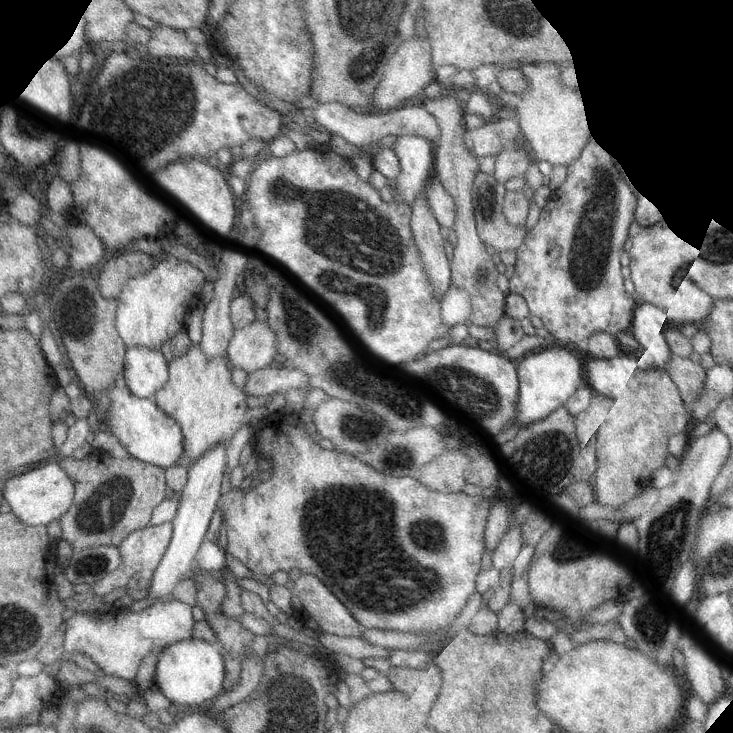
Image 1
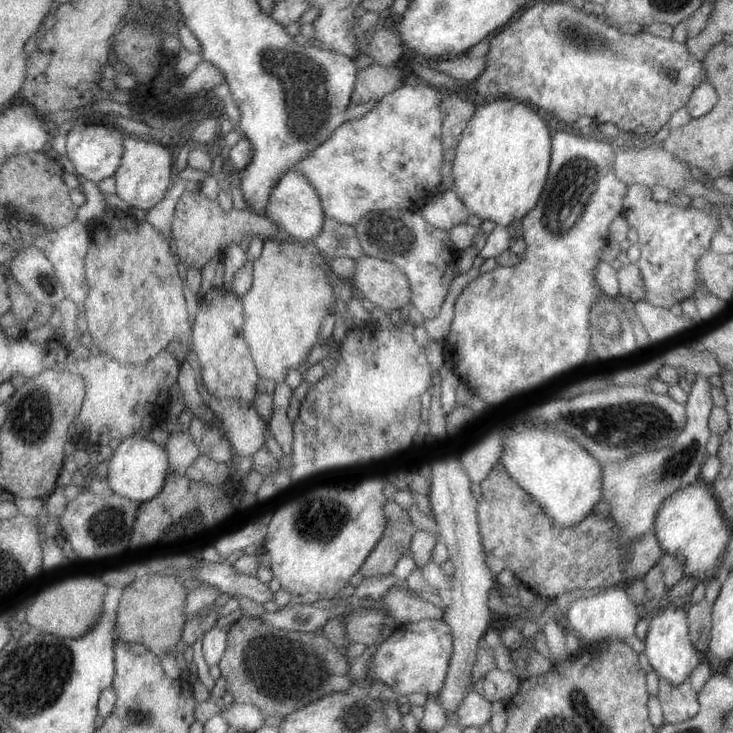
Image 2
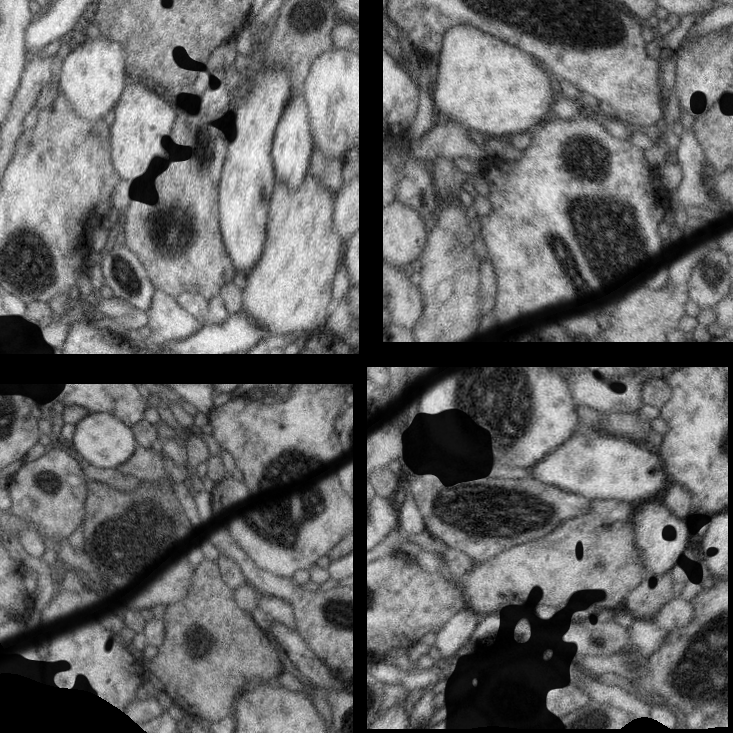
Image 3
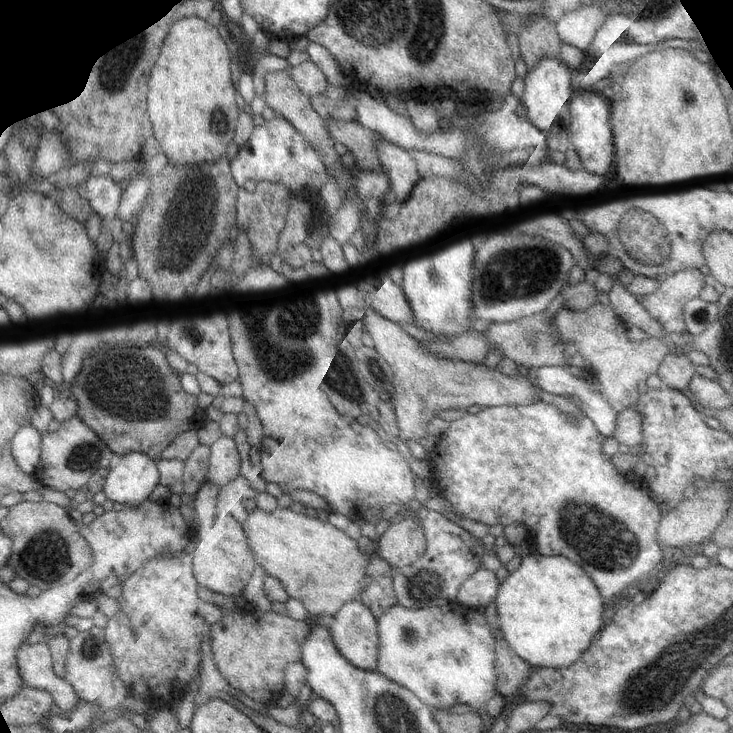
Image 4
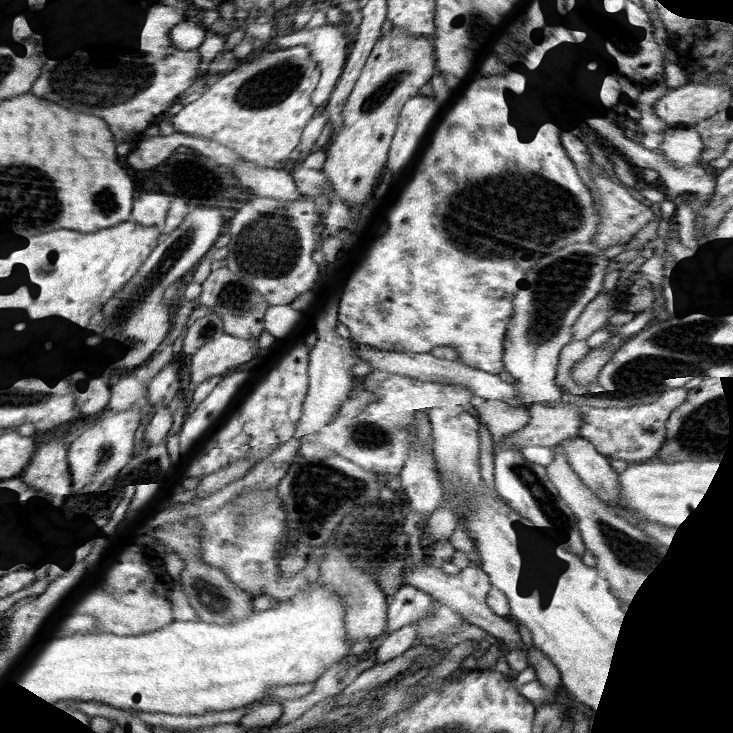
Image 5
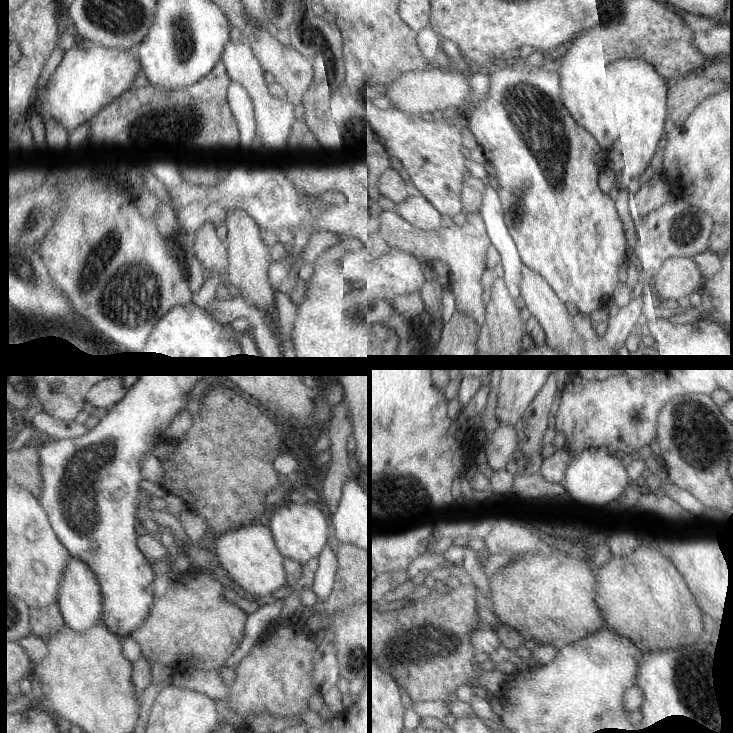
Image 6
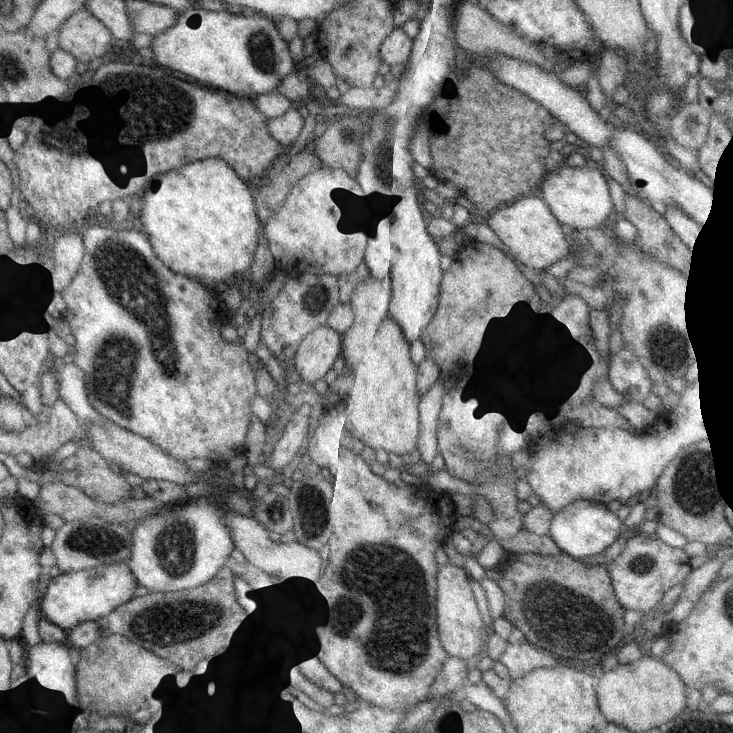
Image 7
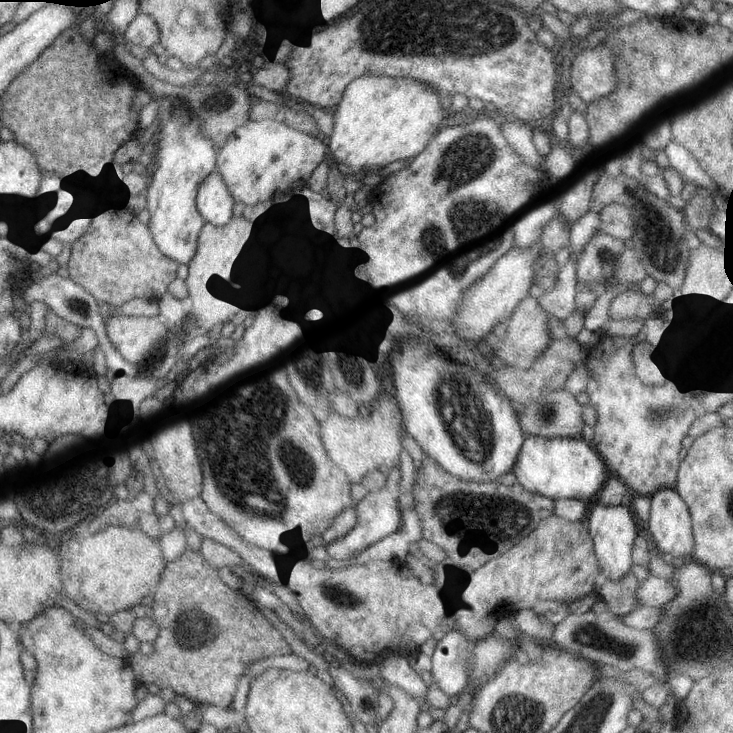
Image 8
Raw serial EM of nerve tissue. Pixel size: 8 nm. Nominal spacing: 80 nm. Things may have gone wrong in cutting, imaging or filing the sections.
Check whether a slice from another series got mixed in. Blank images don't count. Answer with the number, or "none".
5

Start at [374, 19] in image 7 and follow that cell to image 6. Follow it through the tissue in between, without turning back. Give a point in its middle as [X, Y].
[62, 383]

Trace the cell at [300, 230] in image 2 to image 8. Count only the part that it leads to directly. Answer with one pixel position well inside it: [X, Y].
[216, 204]

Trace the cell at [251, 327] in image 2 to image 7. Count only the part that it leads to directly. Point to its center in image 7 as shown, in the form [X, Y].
[376, 390]

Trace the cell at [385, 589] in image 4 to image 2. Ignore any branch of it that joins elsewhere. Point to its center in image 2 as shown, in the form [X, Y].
[338, 239]

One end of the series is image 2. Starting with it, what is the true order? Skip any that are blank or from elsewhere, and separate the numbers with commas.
2, 4, 6, 7, 8, 3, 1

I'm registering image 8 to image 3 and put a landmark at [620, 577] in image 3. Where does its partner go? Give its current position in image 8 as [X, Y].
[588, 567]

